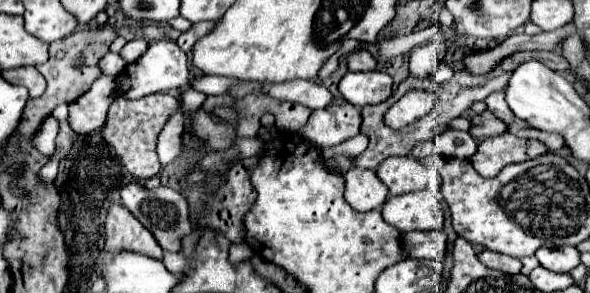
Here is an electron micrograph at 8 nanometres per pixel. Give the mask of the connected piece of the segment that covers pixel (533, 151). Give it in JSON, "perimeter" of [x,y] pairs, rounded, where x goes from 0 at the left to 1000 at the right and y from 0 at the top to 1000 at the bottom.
{"perimeter":[[[856,451],[836,471],[822,471],[812,491],[808,519],[798,532],[798,560],[819,608],[836,608],[853,567],[890,553],[920,519],[927,519],[927,498],[920,485],[880,471],[866,451]]]}

